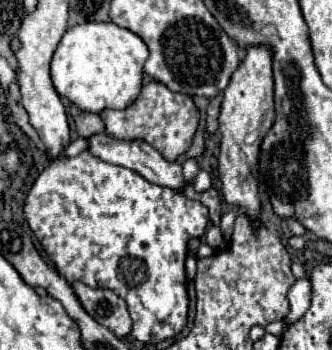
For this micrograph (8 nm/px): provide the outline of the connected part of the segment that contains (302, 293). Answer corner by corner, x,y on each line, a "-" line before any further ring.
307,278
303,280
297,280
297,284
289,290
289,304
291,304
291,310
285,318
285,322
293,324
297,318
295,316
303,316
309,308
309,302
311,302
311,282

